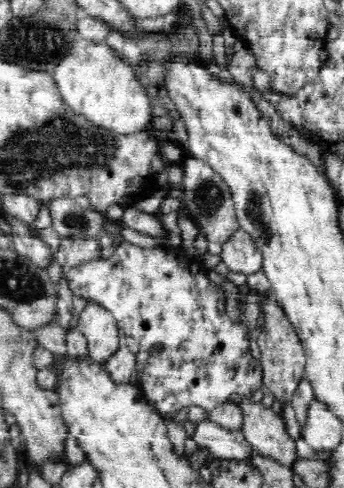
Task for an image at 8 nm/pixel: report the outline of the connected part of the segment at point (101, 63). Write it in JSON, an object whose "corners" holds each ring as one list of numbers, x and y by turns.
{"corners":[[75,37,67,55,55,67,52,80,63,101,88,122,124,136,150,131,151,108,133,68,111,46]]}

